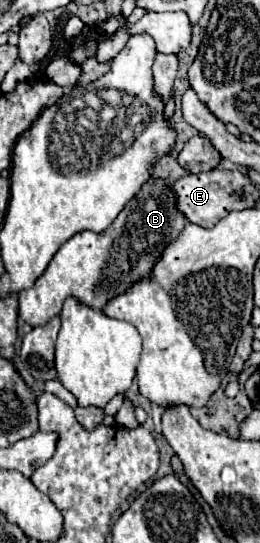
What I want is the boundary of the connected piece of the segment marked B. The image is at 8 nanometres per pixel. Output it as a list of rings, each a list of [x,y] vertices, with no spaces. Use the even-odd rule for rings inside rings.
[[[152,177],[128,201],[106,231],[80,231],[56,251],[36,283],[18,293],[20,317],[32,327],[46,325],[52,317],[60,315],[62,303],[70,295],[80,299],[84,305],[102,311],[112,297],[128,291],[136,281],[152,279],[152,265],[160,261],[160,253],[164,253],[164,249],[176,241],[184,225],[188,225],[188,219],[176,209],[176,193],[172,193],[166,179]]]

